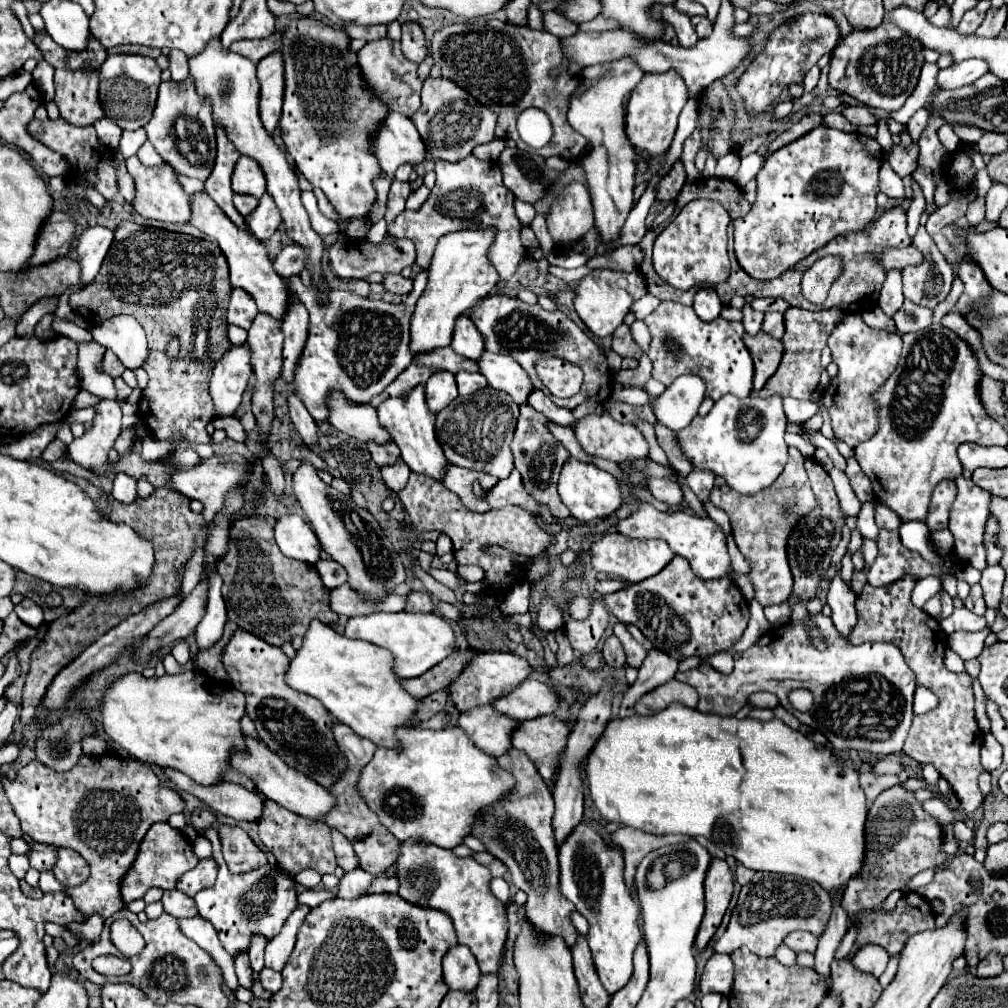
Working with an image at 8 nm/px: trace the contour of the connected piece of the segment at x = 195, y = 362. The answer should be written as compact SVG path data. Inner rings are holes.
M120 222L118 228L114 230L114 242L96 278L98 280L76 290L70 296L70 308L78 312L92 326L112 318L114 314L132 314L146 330L150 354L144 362L144 370L148 372L148 384L140 400L140 410L138 410L140 420L148 426L152 436L156 436L158 440L170 440L174 434L180 434L184 440L178 442L176 448L194 450L198 444L210 444L210 434L206 432L206 426L214 418L214 406L208 394L208 378L212 374L212 366L216 364L216 360L230 346L226 334L226 326L228 326L226 308L228 308L232 286L228 280L228 264L220 246L208 238L200 240L188 234L140 226L136 222ZM172 332L180 336L180 344L182 344L182 354L176 362L168 360L164 354L166 338Z

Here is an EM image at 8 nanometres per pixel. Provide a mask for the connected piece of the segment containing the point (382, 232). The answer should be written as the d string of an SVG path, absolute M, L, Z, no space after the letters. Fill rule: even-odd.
M381 219L372 225L366 240L374 242L374 244L380 243L384 236L387 234L387 223L385 219Z

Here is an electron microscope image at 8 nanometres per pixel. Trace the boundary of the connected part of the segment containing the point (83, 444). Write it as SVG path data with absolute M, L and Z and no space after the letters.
M102 398L94 404L96 416L90 430L68 446L70 460L80 464L86 470L100 468L108 462L108 452L114 448L116 438L122 432L122 410L116 400Z

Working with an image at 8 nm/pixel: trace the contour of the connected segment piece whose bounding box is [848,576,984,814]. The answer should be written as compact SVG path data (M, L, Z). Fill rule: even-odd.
M904 576L900 582L888 586L876 588L866 584L856 600L858 624L854 626L848 640L850 644L856 646L864 642L892 642L894 646L900 648L906 664L916 676L918 686L924 686L938 696L938 706L934 710L914 716L912 728L904 742L904 752L914 760L918 760L922 766L932 764L954 790L960 808L970 814L984 800L978 788L978 774L980 770L984 770L980 764L982 732L974 718L974 696L972 696L970 676L966 672L962 674L950 672L944 666L946 634L936 618L932 618L930 614L926 614L924 610L912 604L910 594L916 582L918 578Z

